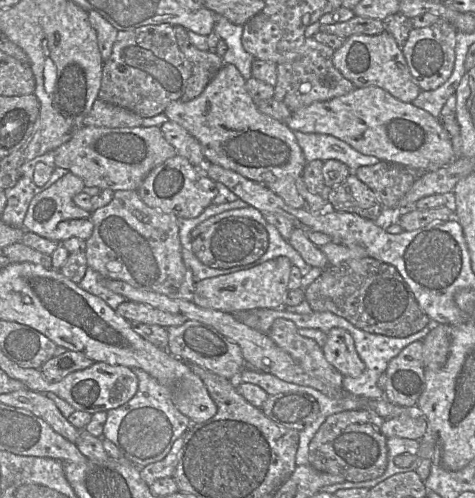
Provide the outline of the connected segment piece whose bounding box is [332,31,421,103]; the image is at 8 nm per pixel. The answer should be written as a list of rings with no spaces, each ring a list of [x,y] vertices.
[[[384,31],[378,35],[353,35],[333,54],[333,65],[356,88],[377,86],[405,103],[412,103],[421,92],[414,81],[402,48],[394,37]]]

